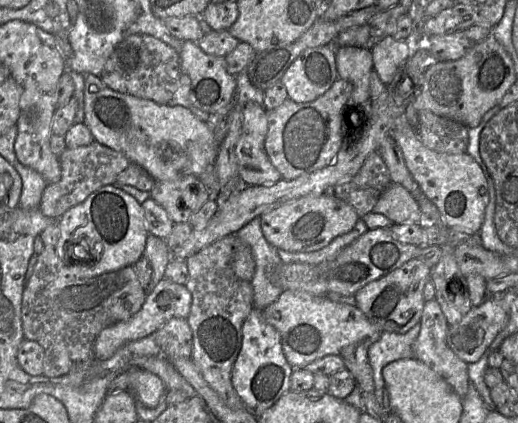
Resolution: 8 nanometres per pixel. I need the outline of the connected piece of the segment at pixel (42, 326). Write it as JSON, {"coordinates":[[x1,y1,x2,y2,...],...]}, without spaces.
{"coordinates":[[45,246,42,253,39,255,37,259,31,277,26,282,23,291,21,305,22,329,25,339,36,341,44,349,45,356,44,356,43,375,50,378,60,377,68,374,72,370,72,368,78,364,90,364,89,363,90,361,96,360,94,359,93,346,99,333,110,325,131,318,141,309,145,301,145,298,146,298,146,289,141,286,133,266,127,266,117,271,105,273,93,278,78,277,74,275,72,271,69,269,69,267,61,261,54,247]]}

